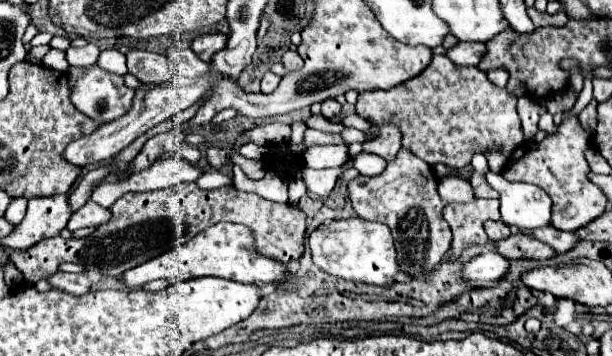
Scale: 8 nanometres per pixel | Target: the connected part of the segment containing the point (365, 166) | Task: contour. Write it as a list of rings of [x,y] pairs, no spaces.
[[[361,152],[355,158],[355,168],[363,176],[379,176],[385,170],[385,166],[387,166],[387,162],[381,156],[375,156],[375,154]]]

